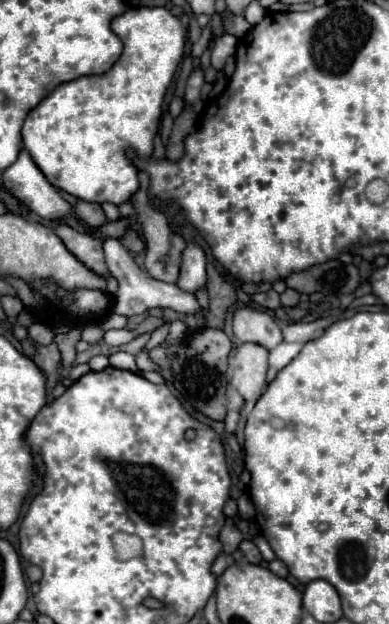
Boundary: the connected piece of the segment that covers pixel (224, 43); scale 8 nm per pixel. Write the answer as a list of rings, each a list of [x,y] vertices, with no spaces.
[[[223,34],[215,46],[213,46],[213,54],[211,54],[211,64],[215,70],[221,70],[227,56],[235,54],[235,48],[237,48],[237,36],[233,34]]]

